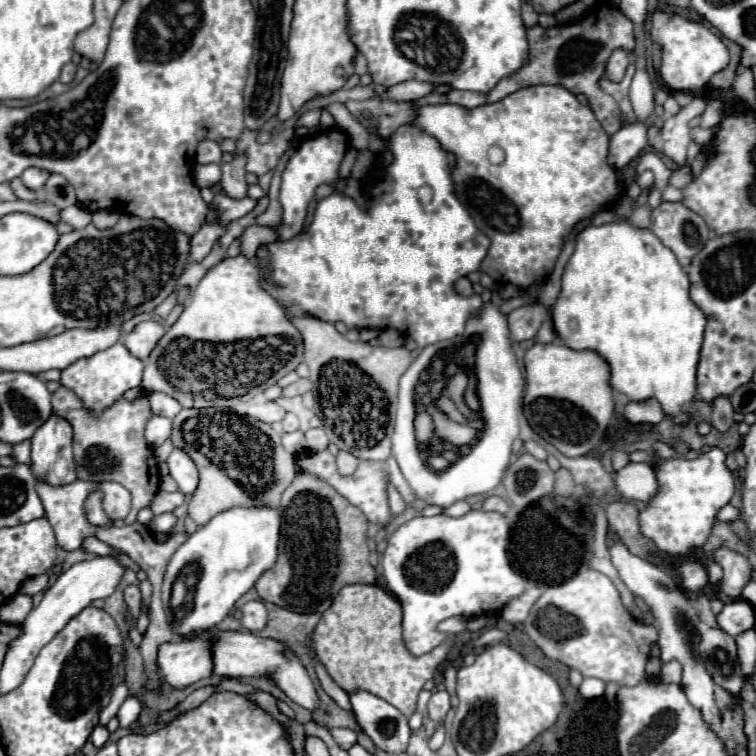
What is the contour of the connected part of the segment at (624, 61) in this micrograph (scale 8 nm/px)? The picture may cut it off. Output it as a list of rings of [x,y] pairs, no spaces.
[[[616,50],[616,52],[610,56],[608,64],[606,64],[606,72],[604,72],[606,78],[612,80],[612,82],[620,82],[620,80],[624,78],[624,74],[626,74],[628,62],[630,62],[628,54],[626,54],[624,50]]]

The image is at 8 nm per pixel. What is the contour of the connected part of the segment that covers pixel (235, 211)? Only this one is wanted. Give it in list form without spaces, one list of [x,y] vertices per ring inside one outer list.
[[[218,194],[214,198],[214,202],[210,204],[210,212],[208,212],[208,220],[214,218],[214,210],[216,210],[216,216],[220,218],[220,222],[232,222],[236,218],[242,218],[246,216],[248,212],[252,212],[254,208],[258,206],[258,200],[250,198],[250,196],[244,196],[240,200],[234,200],[234,198],[228,198],[224,194]]]

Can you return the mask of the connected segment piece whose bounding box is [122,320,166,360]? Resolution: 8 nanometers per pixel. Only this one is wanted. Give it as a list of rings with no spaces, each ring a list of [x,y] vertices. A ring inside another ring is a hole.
[[[144,320],[144,322],[136,324],[134,330],[122,338],[122,344],[136,358],[146,360],[150,356],[150,350],[154,350],[158,338],[162,338],[164,332],[166,332],[166,328],[160,322],[156,322],[156,320]]]

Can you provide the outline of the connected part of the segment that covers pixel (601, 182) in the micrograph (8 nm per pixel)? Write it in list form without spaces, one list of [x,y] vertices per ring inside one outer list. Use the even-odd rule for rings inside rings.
[[[528,86],[506,96],[502,102],[484,104],[474,110],[462,110],[450,104],[422,106],[414,124],[434,136],[446,152],[456,156],[452,178],[458,198],[472,214],[476,226],[492,240],[488,256],[482,260],[482,272],[498,284],[514,284],[526,290],[530,284],[546,282],[574,226],[596,214],[602,204],[620,198],[616,170],[608,164],[608,134],[594,112],[582,106],[574,94],[562,90],[562,86]],[[494,148],[502,150],[500,164],[490,160]]]

